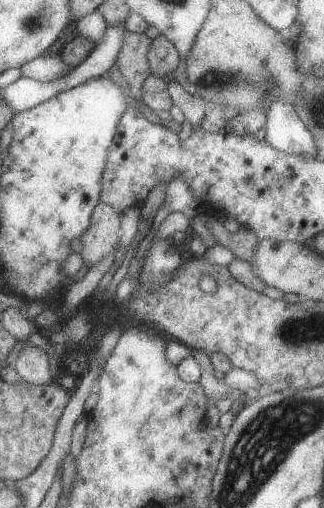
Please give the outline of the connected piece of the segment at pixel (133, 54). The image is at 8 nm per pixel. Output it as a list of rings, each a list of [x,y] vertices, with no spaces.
[[[124,31],[119,46],[115,65],[120,69],[122,76],[126,79],[132,96],[140,99],[138,90],[143,85],[146,77],[151,74],[147,61],[147,52],[151,40],[144,33],[133,33]]]

